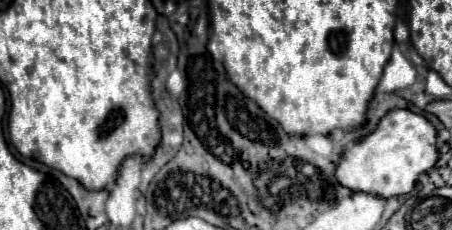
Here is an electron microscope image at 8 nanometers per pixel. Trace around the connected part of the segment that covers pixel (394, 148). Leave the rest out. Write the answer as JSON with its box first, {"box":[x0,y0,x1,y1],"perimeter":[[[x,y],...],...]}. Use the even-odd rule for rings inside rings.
{"box":[334,109,436,199],"perimeter":[[[394,109],[380,119],[372,133],[360,137],[342,153],[334,177],[342,187],[348,187],[352,191],[390,199],[410,193],[418,181],[418,175],[434,167],[436,161],[436,129],[432,127],[432,123],[408,109]]]}

